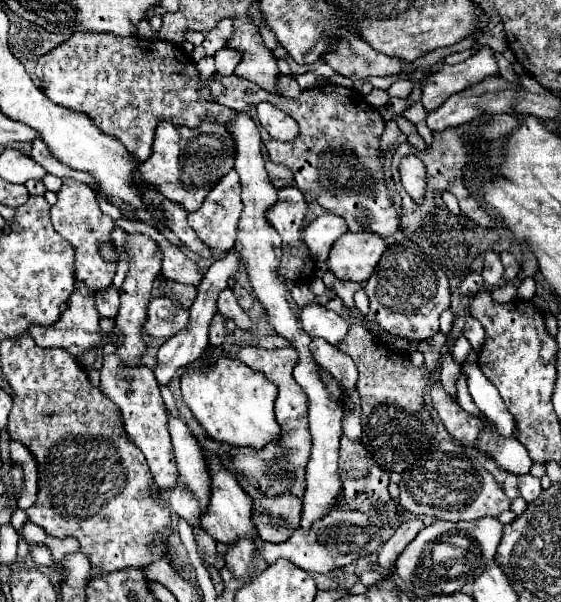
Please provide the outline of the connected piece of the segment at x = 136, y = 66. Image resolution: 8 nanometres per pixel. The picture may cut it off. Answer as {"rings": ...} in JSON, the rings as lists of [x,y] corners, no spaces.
{"rings":[[[74,33],[68,41],[54,47],[50,53],[38,59],[36,65],[38,79],[42,81],[42,91],[54,103],[82,111],[94,123],[112,137],[118,137],[130,153],[142,163],[150,157],[150,147],[154,141],[154,129],[160,121],[172,121],[174,125],[198,127],[200,121],[208,115],[214,121],[230,123],[234,121],[234,109],[210,103],[198,95],[198,71],[190,55],[168,41],[158,37],[138,39],[138,37],[118,37],[114,33]]]}

